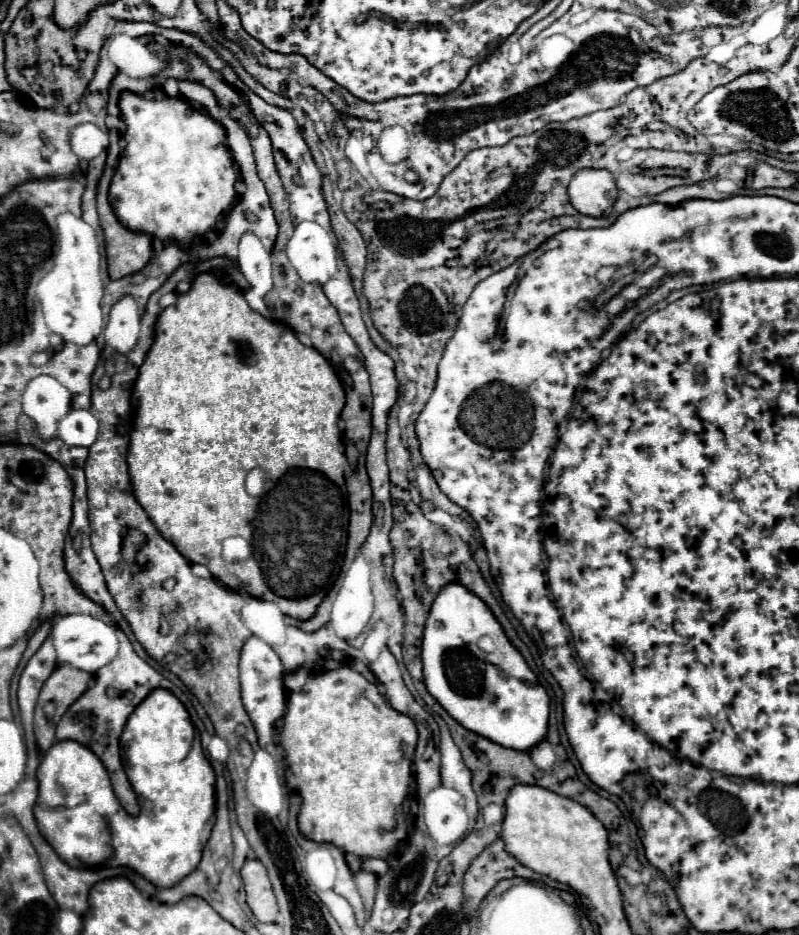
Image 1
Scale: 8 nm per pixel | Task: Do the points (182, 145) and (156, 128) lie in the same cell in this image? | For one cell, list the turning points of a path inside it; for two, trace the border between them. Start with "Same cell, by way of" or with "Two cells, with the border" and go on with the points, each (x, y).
Same cell, by way of (169, 140)

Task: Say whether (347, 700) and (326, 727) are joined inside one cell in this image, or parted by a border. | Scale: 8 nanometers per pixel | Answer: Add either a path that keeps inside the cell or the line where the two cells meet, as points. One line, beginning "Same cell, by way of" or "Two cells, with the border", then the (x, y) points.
Same cell, by way of (326, 720)

